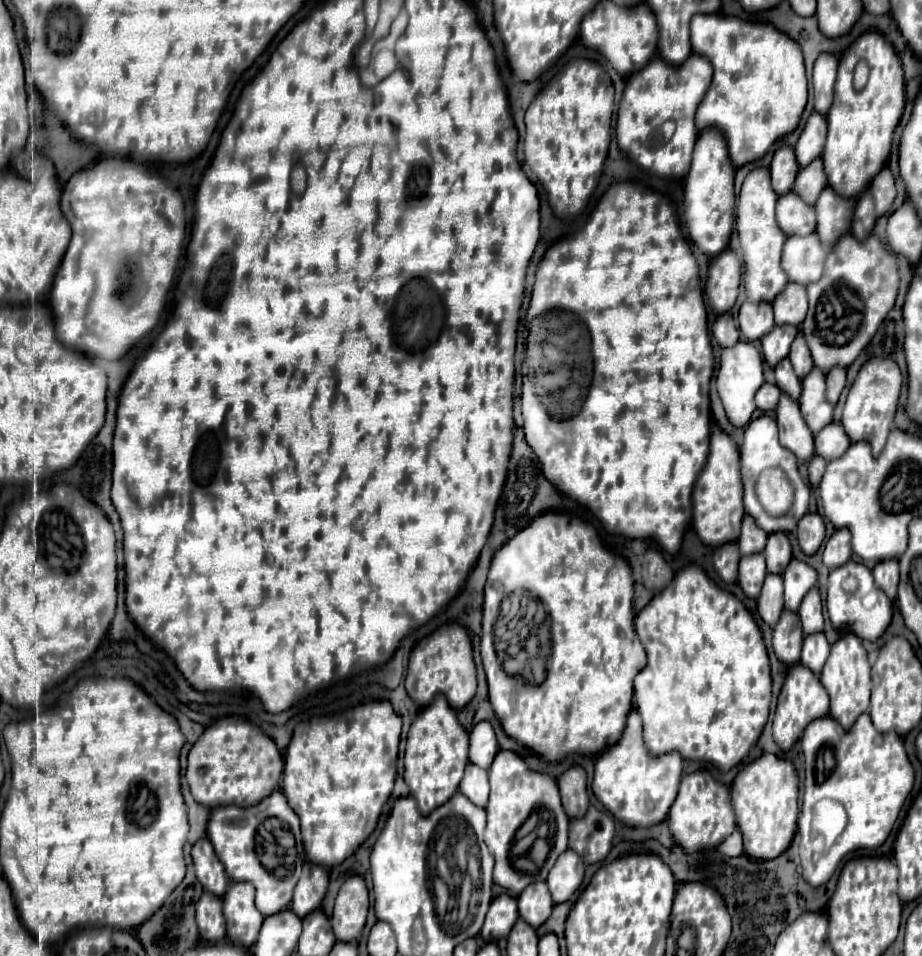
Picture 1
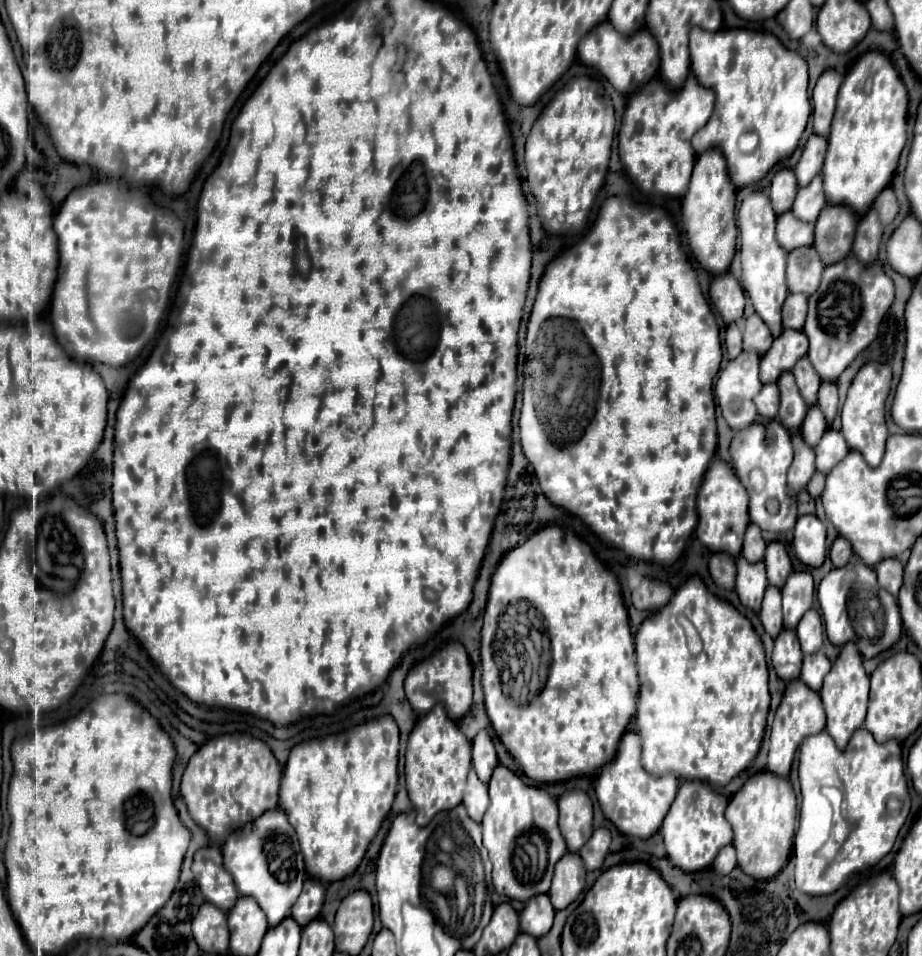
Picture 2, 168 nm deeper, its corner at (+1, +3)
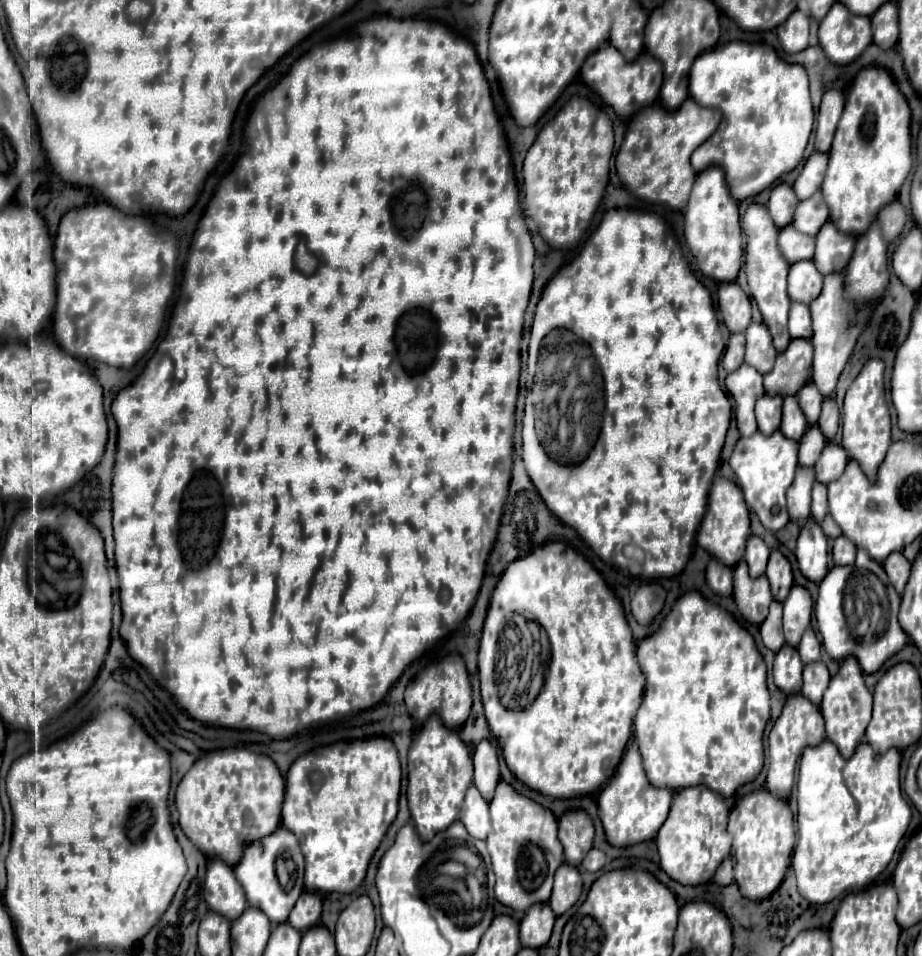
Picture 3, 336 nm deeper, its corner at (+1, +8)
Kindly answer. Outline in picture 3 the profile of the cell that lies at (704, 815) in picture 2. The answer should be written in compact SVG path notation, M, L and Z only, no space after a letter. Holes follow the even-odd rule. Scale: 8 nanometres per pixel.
M692 786L674 794L670 816L656 836L660 868L684 886L698 886L712 880L716 868L730 856L730 834L726 832L728 806L724 798L706 786Z

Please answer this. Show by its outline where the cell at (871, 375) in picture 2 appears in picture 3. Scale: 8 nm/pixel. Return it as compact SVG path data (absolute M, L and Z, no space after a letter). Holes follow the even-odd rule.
M872 358L864 364L858 378L850 384L844 398L842 418L842 446L848 450L848 458L860 462L860 468L870 482L876 482L876 470L884 460L890 446L890 412L884 396L884 362Z

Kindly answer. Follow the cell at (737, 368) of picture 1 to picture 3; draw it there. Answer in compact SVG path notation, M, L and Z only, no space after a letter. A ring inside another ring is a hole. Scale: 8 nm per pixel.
M742 364L736 372L728 374L726 388L732 394L736 404L736 422L738 422L740 434L742 436L754 434L758 430L754 404L756 404L756 398L760 398L760 394L766 394L762 384L762 374L756 368Z

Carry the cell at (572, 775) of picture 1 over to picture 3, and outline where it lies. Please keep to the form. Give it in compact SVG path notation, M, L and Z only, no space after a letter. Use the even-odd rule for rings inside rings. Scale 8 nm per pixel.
M566 812L560 818L560 830L558 838L564 846L564 860L570 866L580 866L584 854L592 848L594 840L594 826L586 812Z

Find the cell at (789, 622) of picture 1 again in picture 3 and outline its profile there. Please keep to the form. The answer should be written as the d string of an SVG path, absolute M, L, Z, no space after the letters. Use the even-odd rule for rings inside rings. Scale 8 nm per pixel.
M782 646L782 650L776 654L774 660L774 684L784 694L798 694L802 688L802 662L796 654L796 648Z

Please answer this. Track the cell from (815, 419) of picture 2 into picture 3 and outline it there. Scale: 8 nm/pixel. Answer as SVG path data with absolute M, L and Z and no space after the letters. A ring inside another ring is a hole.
M810 426L800 440L800 450L798 450L798 464L804 468L814 468L816 458L820 458L820 450L824 450L826 440L820 432L818 426Z

